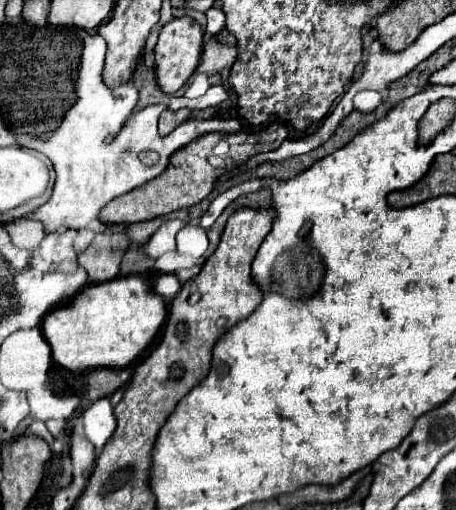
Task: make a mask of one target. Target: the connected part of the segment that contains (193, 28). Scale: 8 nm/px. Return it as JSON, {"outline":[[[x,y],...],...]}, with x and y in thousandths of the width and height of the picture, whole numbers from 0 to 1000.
{"outline":[[[419,33],[379,37],[353,57],[349,80],[340,88],[340,147],[344,147],[344,167],[357,182],[379,186],[388,175],[397,175],[410,163],[410,155],[423,147],[423,139],[436,127],[441,92],[445,92],[445,65],[436,45]]]}

